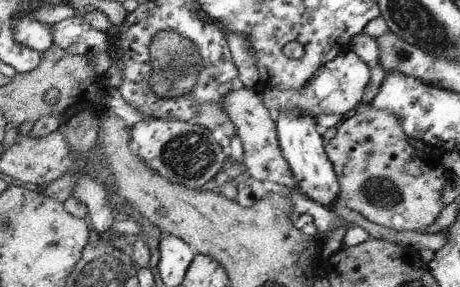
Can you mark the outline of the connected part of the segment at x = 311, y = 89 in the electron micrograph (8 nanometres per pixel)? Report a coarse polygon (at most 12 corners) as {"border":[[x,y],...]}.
{"border":[[350,49],[304,90],[257,89],[264,106],[343,116],[358,106],[371,66]]}

